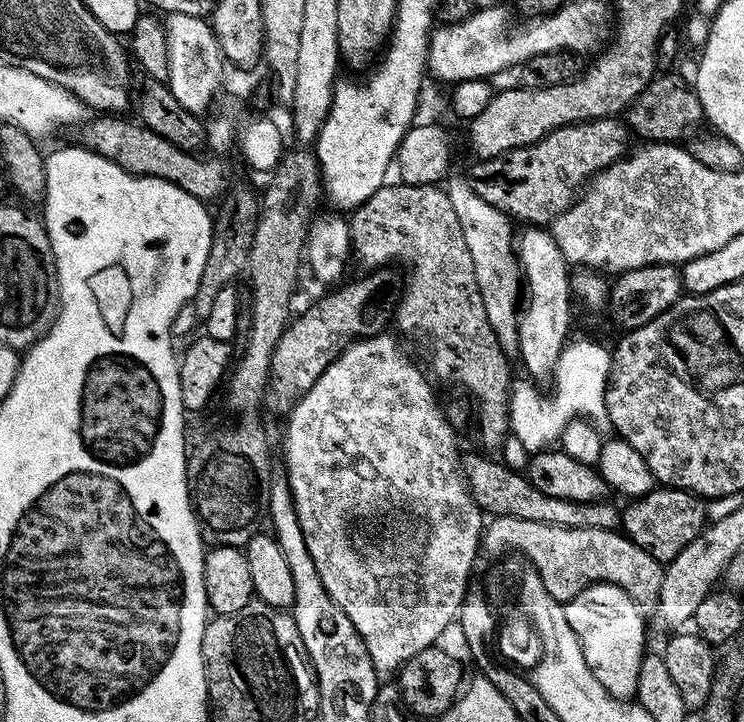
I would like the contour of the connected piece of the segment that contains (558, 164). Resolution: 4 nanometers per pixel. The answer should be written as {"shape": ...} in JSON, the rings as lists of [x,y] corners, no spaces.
{"shape":[[[620,118],[602,120],[581,120],[579,124],[563,124],[546,134],[533,144],[504,152],[500,156],[491,156],[489,160],[477,159],[466,175],[474,194],[502,211],[515,221],[526,220],[530,226],[551,225],[560,214],[577,200],[578,193],[588,184],[596,173],[620,160],[629,151],[629,129]]]}

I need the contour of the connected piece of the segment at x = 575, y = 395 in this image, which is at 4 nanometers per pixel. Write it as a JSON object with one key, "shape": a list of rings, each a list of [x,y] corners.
{"shape":[[[574,340],[562,349],[557,360],[554,371],[556,385],[552,388],[552,397],[549,400],[535,388],[535,383],[516,382],[512,385],[509,415],[527,450],[540,450],[551,445],[548,443],[552,439],[555,441],[568,422],[576,417],[591,418],[596,422],[605,419],[604,388],[608,385],[608,371],[612,365],[609,349],[604,349],[592,340]]]}

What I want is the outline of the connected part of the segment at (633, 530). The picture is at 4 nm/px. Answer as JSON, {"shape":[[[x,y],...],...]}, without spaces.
{"shape":[[[667,486],[653,487],[645,496],[629,499],[628,504],[618,516],[618,524],[625,536],[634,546],[642,546],[650,558],[665,566],[694,538],[698,538],[706,527],[705,501],[701,497],[688,492],[685,488]]]}

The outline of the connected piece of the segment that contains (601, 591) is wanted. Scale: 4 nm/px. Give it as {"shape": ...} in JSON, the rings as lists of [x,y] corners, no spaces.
{"shape":[[[589,584],[575,598],[567,601],[564,604],[564,609],[566,610],[566,622],[570,622],[574,634],[578,634],[578,642],[582,646],[586,666],[590,666],[594,678],[598,678],[598,682],[602,682],[605,690],[616,700],[631,701],[636,695],[640,663],[644,661],[646,655],[646,649],[644,649],[646,616],[640,613],[643,612],[641,605],[634,603],[630,594],[626,594],[626,590],[622,590],[618,586],[613,584]]]}

